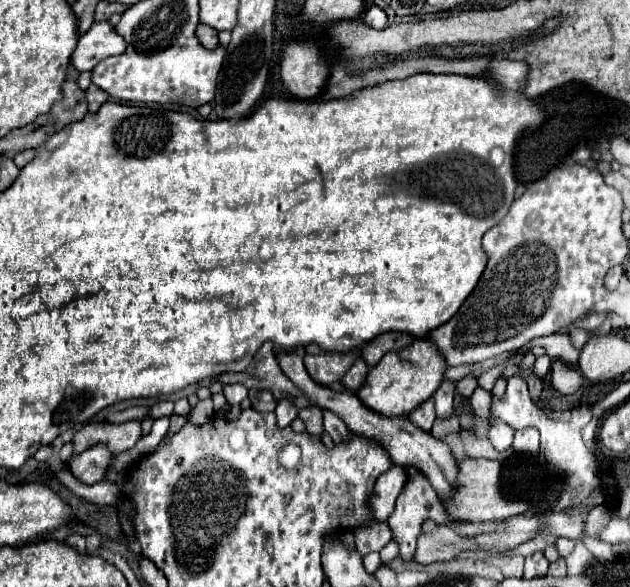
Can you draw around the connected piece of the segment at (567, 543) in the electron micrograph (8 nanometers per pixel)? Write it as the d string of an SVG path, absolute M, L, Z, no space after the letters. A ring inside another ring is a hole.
M558 537L556 541L554 541L554 547L556 547L556 551L560 553L560 557L568 557L572 551L574 551L574 547L576 547L576 543L578 541L582 541L582 539L568 539L568 537Z

